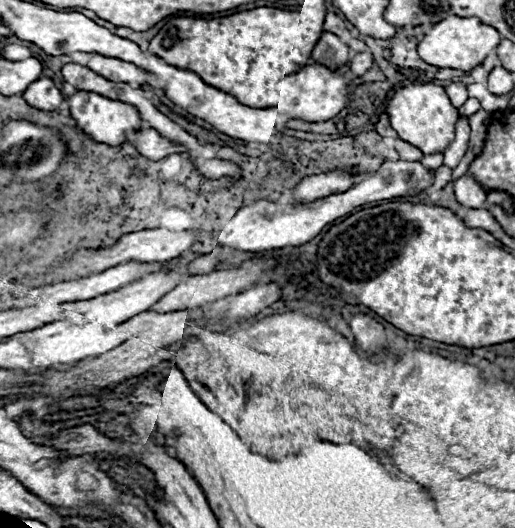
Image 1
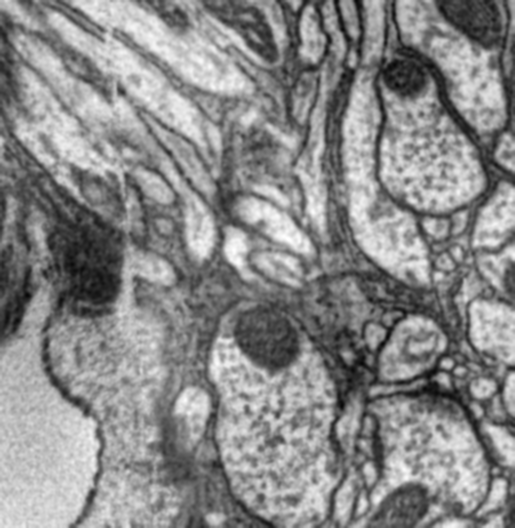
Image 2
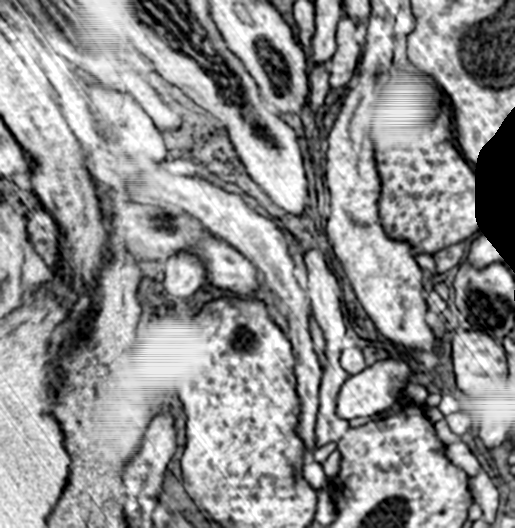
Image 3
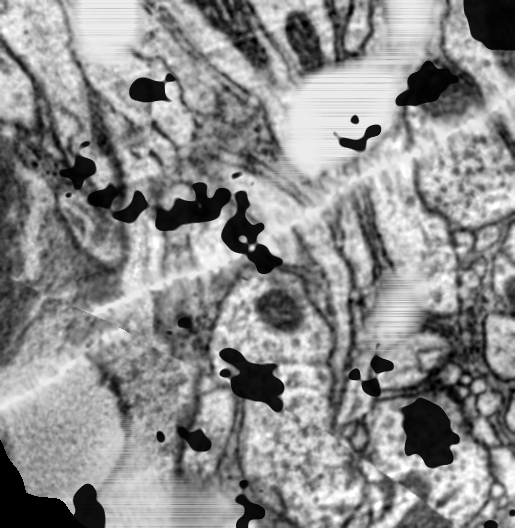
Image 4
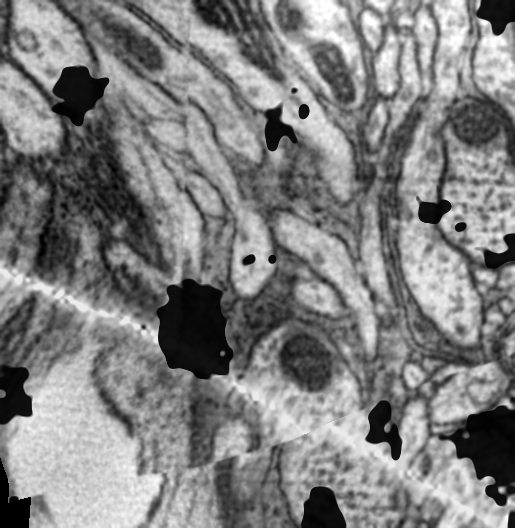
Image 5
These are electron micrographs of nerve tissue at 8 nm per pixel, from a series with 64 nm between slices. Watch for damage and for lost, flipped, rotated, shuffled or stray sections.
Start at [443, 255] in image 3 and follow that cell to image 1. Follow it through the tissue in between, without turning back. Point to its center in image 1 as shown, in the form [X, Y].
[334, 22]

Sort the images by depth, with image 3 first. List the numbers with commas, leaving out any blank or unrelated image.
3, 4, 5, 2, 1

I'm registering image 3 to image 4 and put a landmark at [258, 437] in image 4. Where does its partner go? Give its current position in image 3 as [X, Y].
[204, 455]

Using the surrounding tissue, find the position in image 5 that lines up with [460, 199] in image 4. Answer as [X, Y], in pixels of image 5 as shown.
[481, 239]

